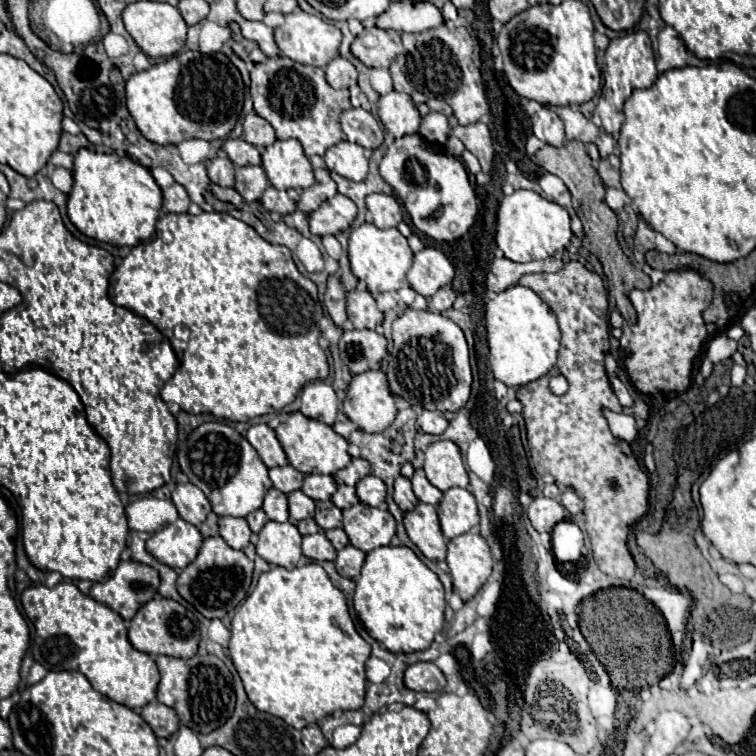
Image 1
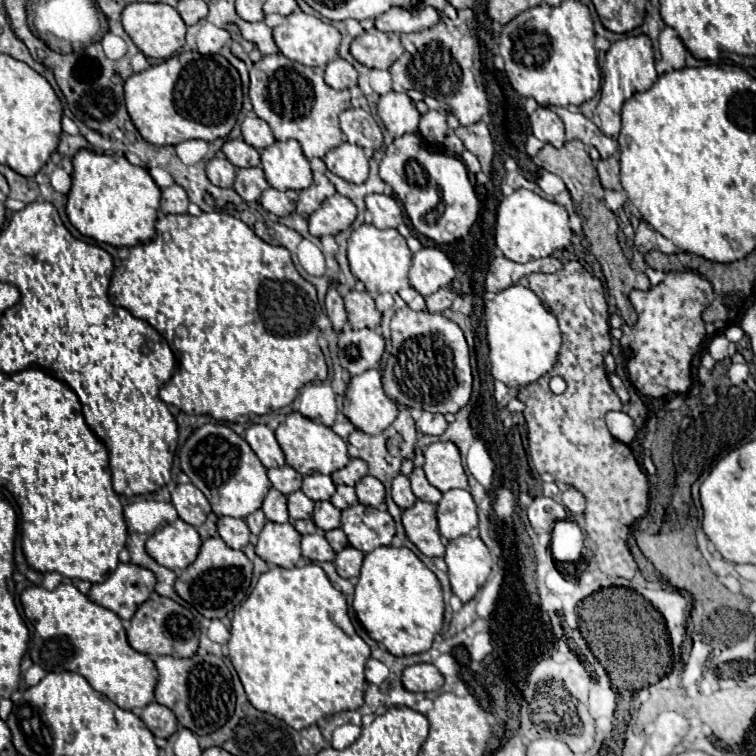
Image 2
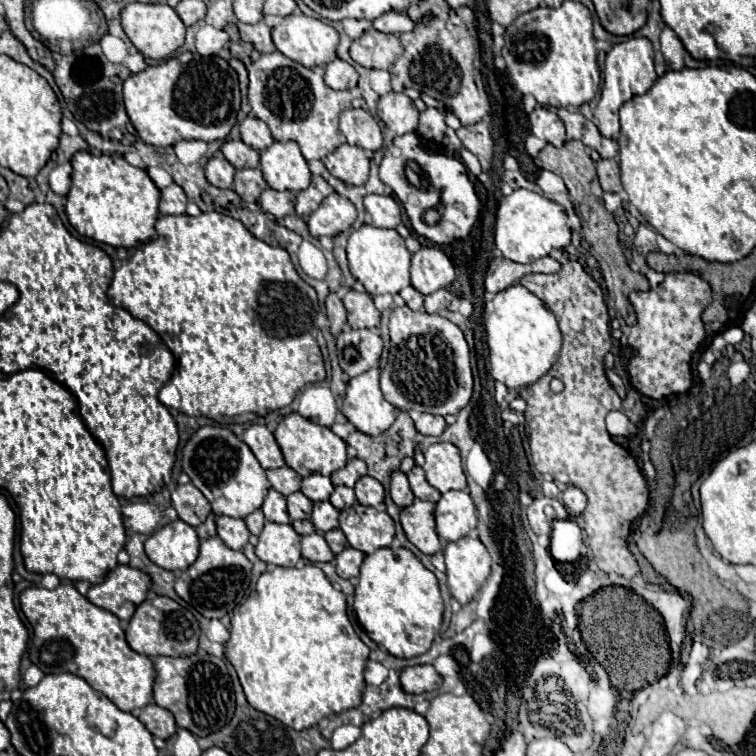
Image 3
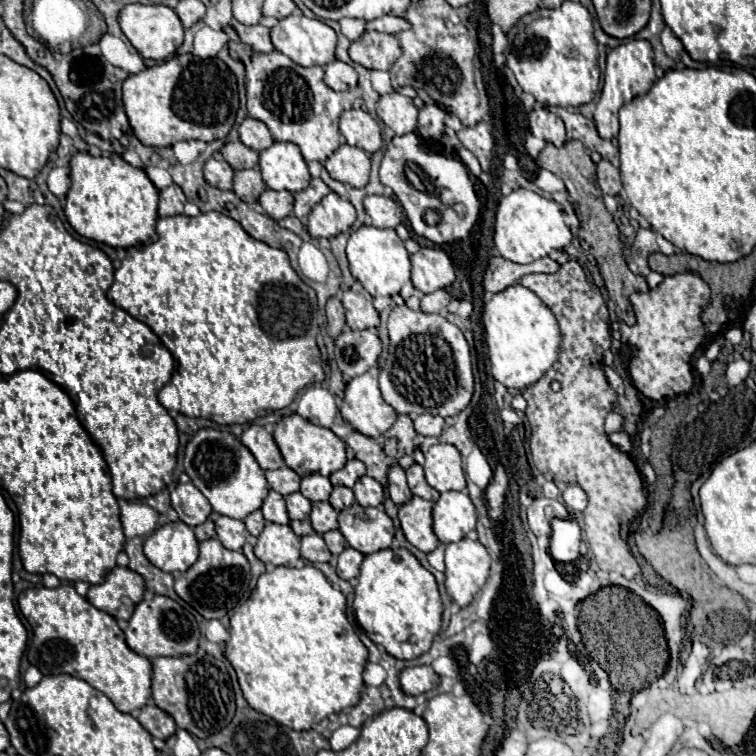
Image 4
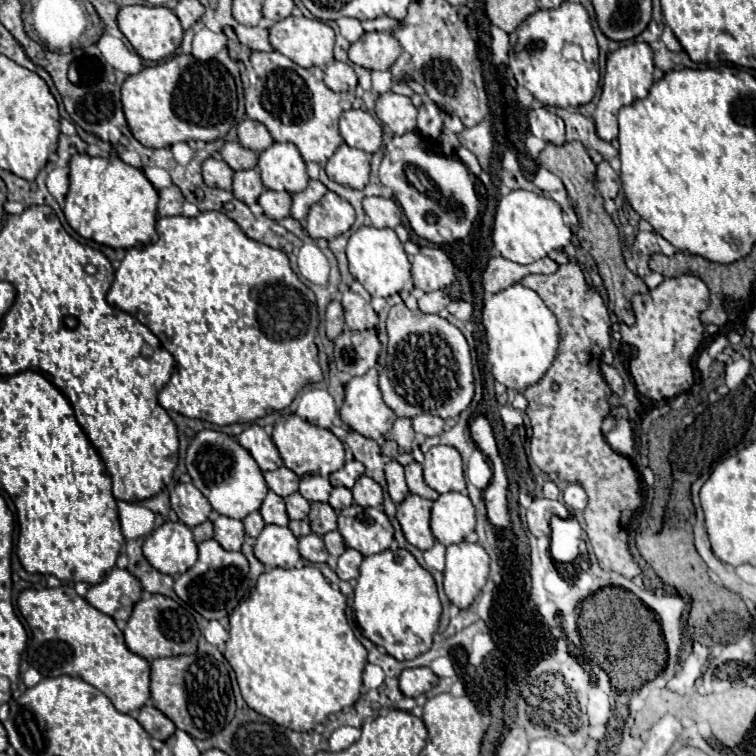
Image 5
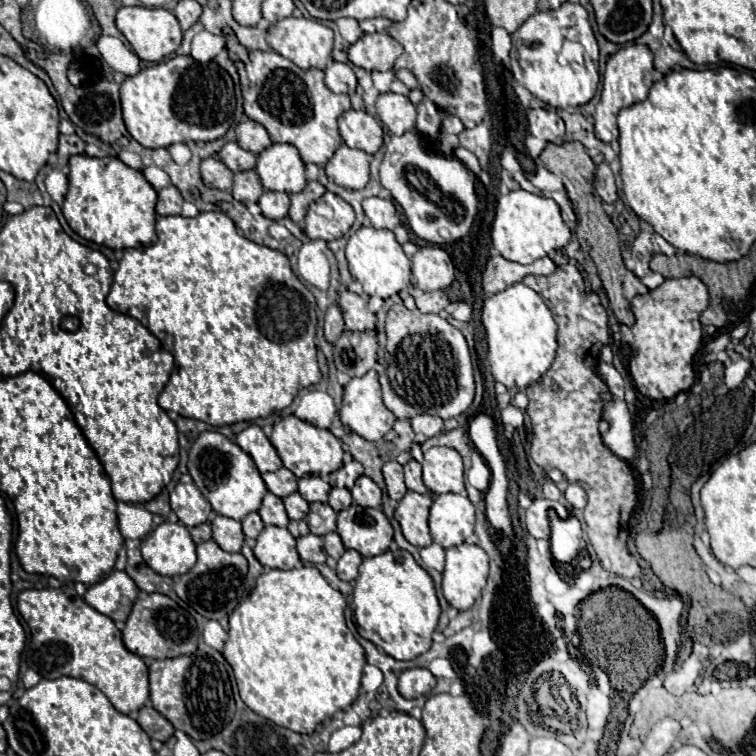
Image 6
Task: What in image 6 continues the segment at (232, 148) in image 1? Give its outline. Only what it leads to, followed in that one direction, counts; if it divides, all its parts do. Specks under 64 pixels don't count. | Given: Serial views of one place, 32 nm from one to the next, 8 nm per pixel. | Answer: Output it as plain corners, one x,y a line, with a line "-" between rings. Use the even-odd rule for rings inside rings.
228,142
218,152
218,156
232,172
244,172
244,170
252,170
256,166
256,156
244,148
240,148
236,142

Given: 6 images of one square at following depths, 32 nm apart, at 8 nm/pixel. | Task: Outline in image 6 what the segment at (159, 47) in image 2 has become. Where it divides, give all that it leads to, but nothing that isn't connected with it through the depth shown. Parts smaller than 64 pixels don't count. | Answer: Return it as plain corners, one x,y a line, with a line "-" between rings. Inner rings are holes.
120,8
116,14
116,28
124,34
124,38
134,48
136,56
144,62
160,62
168,56
172,56
182,42
182,30
176,20
176,16
166,8

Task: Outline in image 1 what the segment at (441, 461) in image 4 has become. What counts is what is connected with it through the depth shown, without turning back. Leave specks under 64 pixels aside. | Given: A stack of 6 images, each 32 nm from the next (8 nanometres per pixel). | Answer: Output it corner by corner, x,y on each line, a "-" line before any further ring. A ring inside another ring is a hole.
438,440
430,444
424,452
424,472
432,486
446,492
454,486
468,488
468,474
462,464
460,450
450,440

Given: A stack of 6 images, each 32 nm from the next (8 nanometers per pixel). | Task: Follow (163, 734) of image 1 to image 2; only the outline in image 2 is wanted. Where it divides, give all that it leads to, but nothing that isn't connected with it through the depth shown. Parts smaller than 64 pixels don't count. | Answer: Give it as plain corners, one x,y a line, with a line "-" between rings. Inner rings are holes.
150,702
148,706
144,706
138,712
138,716
148,726
148,730
158,738
170,738
178,730
174,712
156,702

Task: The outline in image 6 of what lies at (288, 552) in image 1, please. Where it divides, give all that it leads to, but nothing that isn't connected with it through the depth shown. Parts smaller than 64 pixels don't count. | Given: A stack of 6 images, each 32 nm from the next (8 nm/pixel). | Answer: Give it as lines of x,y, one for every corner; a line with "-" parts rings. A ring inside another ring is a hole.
264,526
256,538
254,556
264,568
278,570
292,570
300,562
294,536
286,528
278,526

